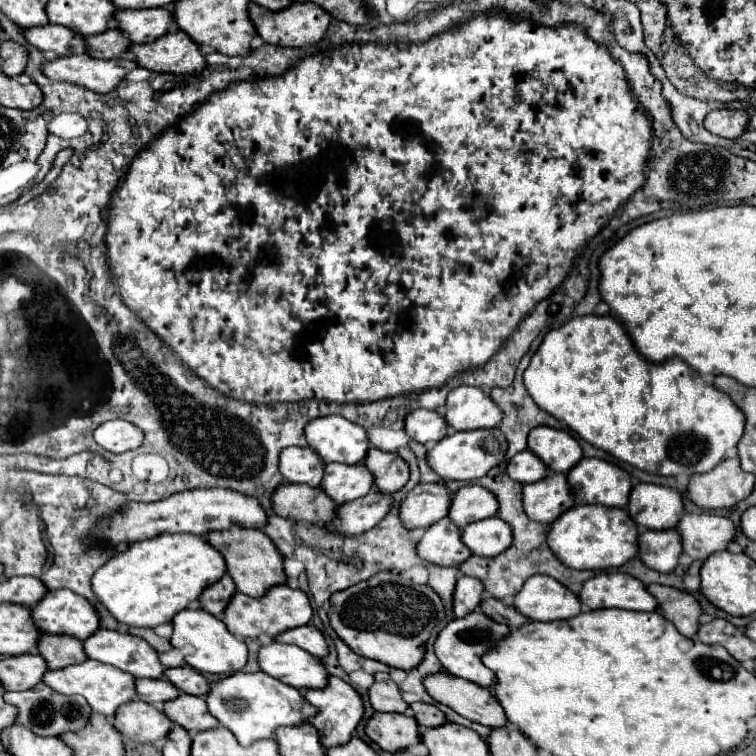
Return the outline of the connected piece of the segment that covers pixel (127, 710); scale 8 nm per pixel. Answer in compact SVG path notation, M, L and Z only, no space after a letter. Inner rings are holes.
M142 700L120 706L114 716L114 726L134 742L158 742L168 736L172 724L164 712Z

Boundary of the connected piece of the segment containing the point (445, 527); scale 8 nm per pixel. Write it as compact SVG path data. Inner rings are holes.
M450 518L432 524L418 542L418 556L438 566L460 566L470 554L470 548L462 542L460 528Z

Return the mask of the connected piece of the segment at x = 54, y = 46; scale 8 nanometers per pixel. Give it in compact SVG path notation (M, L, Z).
M36 26L36 28L24 28L24 38L42 52L54 52L58 56L70 56L70 54L84 54L82 52L82 36L74 36L68 28L62 26Z

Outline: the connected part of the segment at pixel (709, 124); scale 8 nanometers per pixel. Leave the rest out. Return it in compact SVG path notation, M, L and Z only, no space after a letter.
M712 110L706 120L704 126L708 132L722 136L722 138L738 138L740 134L744 134L746 126L748 126L748 112L746 110Z

